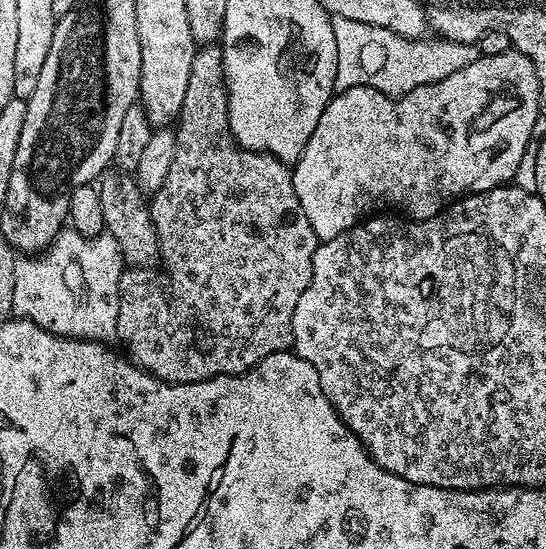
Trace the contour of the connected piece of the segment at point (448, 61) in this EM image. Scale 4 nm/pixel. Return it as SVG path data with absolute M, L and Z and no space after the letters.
M333 17L332 24L337 45L337 91L369 86L383 94L403 96L414 92L414 88L446 80L446 76L463 70L478 56L475 45L403 38L386 28L374 28L370 24L358 24L358 20L345 18Z

